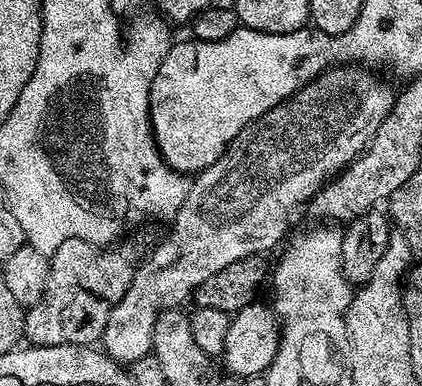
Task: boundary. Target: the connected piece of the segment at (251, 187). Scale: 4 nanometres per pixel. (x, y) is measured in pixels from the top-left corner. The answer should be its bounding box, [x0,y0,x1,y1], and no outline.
[99,65,394,365]

